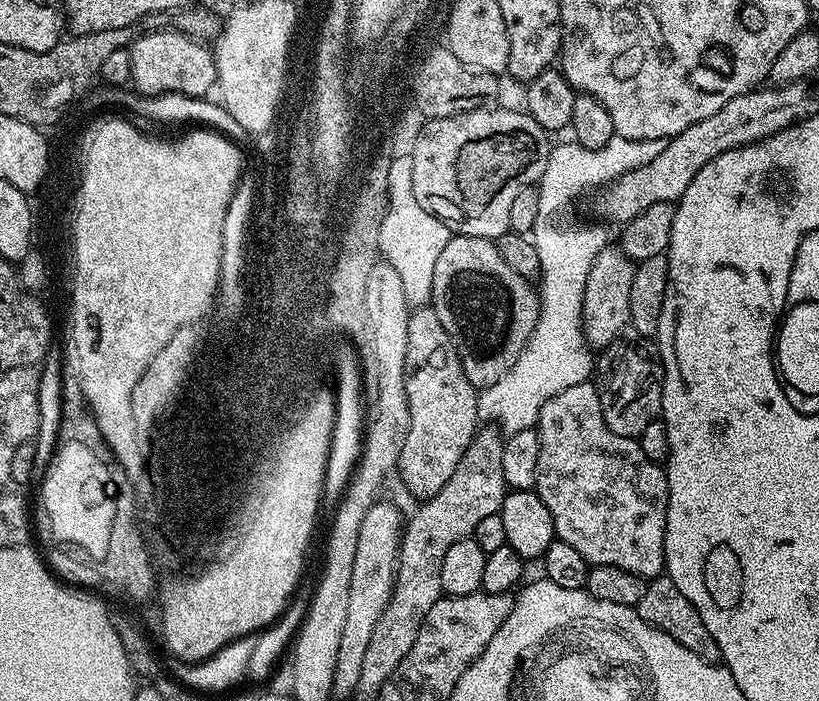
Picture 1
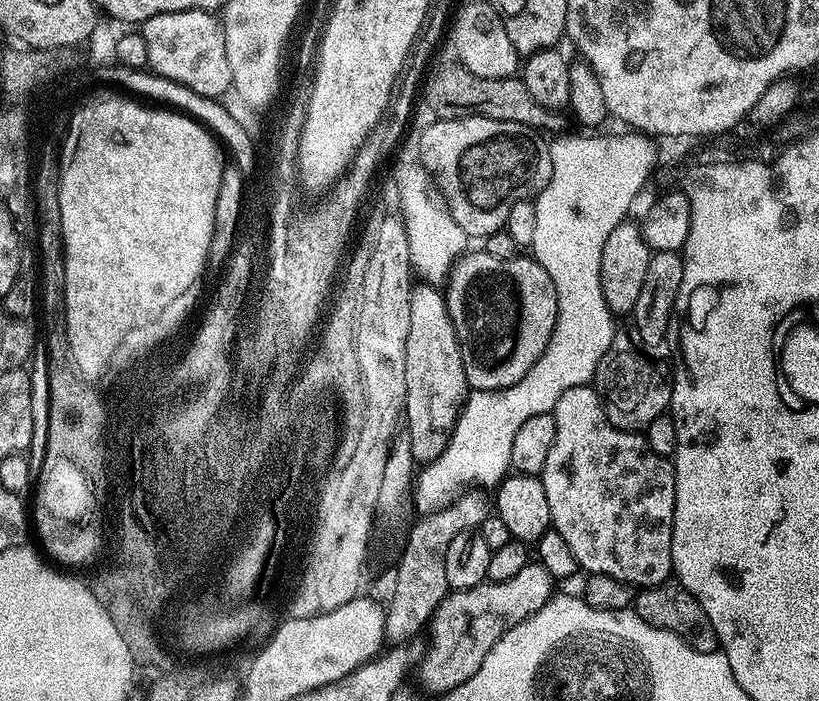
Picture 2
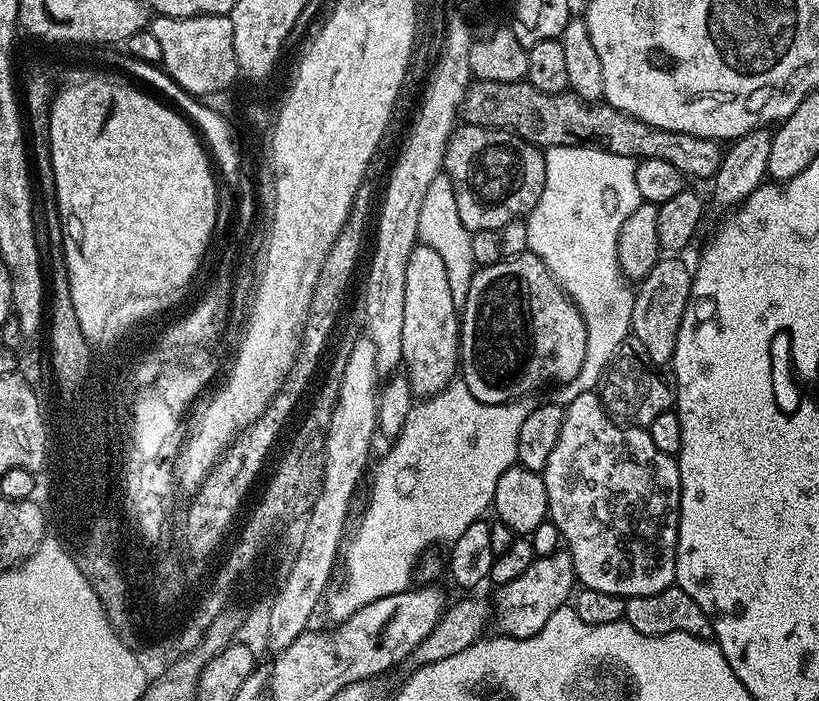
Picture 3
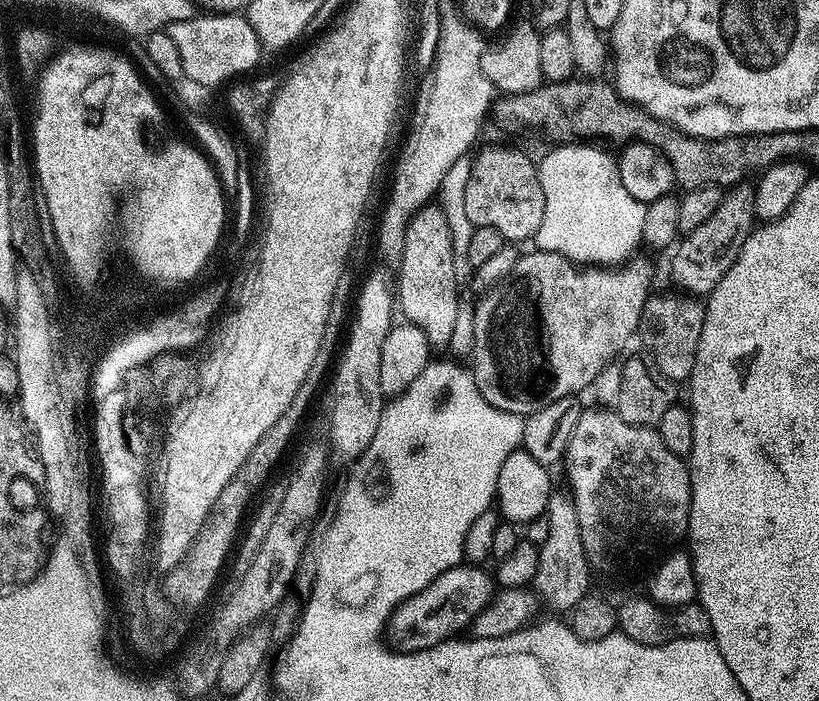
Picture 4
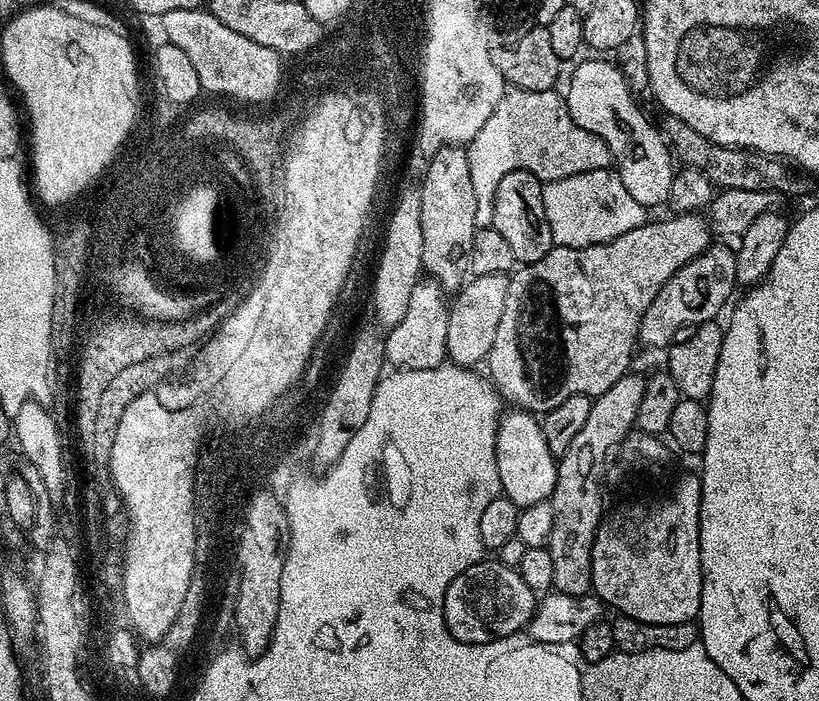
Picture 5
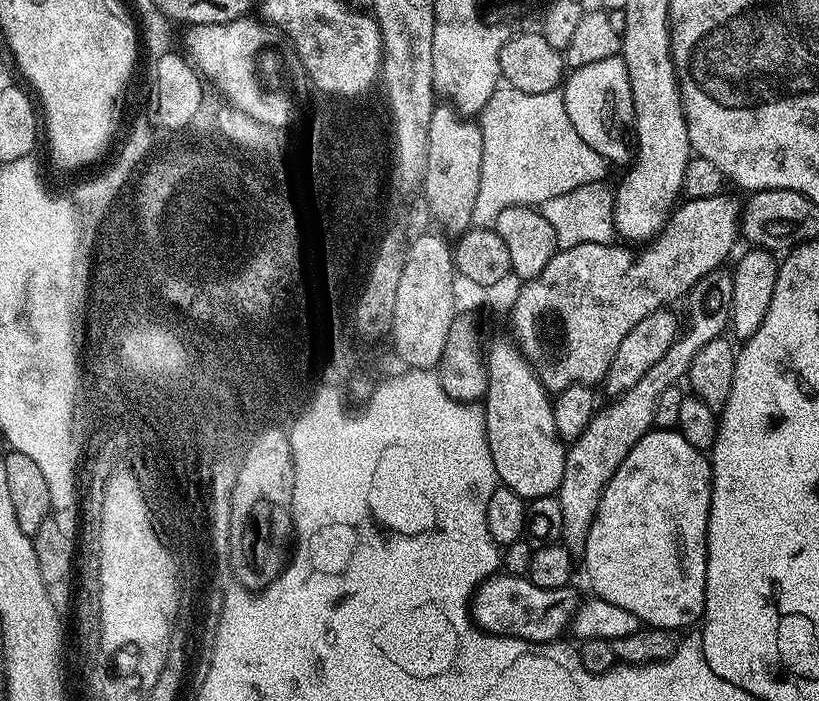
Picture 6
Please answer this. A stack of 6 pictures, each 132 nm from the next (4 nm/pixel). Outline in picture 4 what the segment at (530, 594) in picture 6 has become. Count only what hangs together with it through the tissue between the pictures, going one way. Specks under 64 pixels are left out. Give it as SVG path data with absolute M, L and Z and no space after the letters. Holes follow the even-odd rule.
M462 562L457 568L446 570L441 576L434 578L430 586L404 601L390 621L390 636L391 639L392 636L396 639L397 649L419 654L422 650L447 644L453 638L467 633L494 597L494 576L486 569L484 566Z

